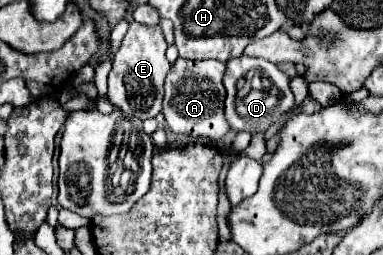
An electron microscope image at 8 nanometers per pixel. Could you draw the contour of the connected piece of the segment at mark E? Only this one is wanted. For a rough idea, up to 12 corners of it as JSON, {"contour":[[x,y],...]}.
{"contour":[[130,23],[108,99],[142,121],[162,111],[172,67],[160,25]]}

